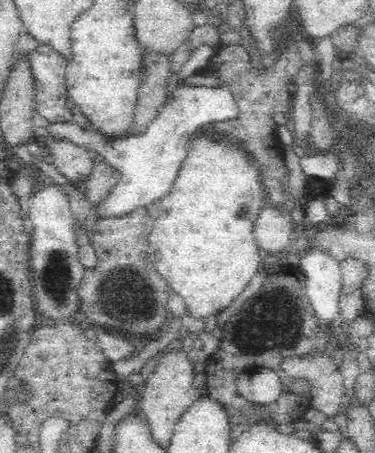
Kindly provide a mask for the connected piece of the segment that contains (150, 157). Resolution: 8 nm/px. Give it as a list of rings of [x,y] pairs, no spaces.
[[[189,79],[172,82],[166,100],[160,106],[155,117],[147,125],[141,136],[116,137],[102,133],[97,129],[81,128],[69,122],[45,123],[49,130],[49,138],[71,139],[78,145],[84,145],[93,153],[99,152],[107,162],[117,168],[120,173],[118,182],[105,195],[103,201],[96,204],[99,216],[121,215],[137,206],[153,208],[159,199],[175,181],[177,171],[186,158],[190,140],[205,124],[237,119],[239,106],[235,94],[221,85],[207,87],[189,83]]]

